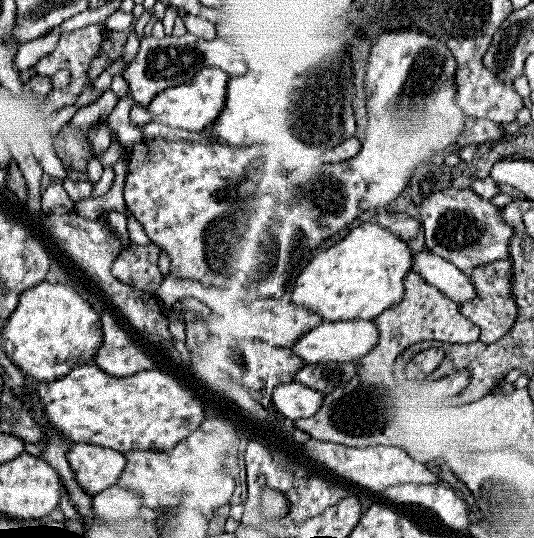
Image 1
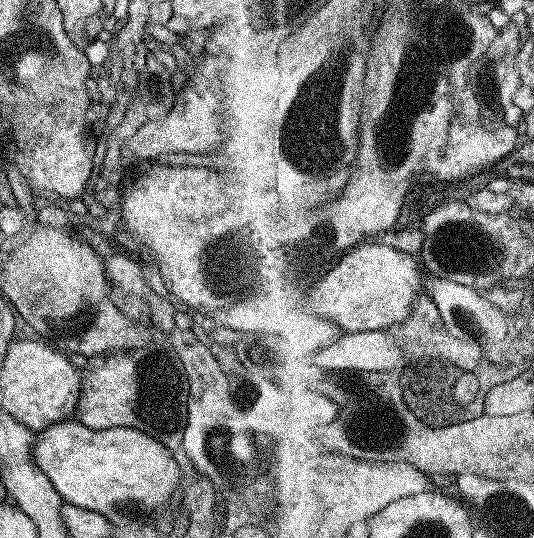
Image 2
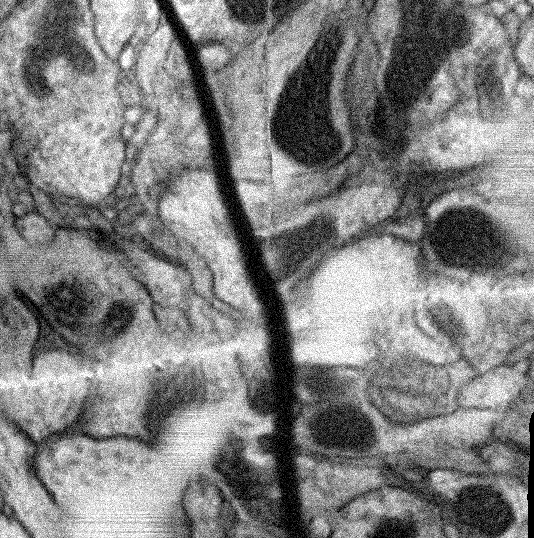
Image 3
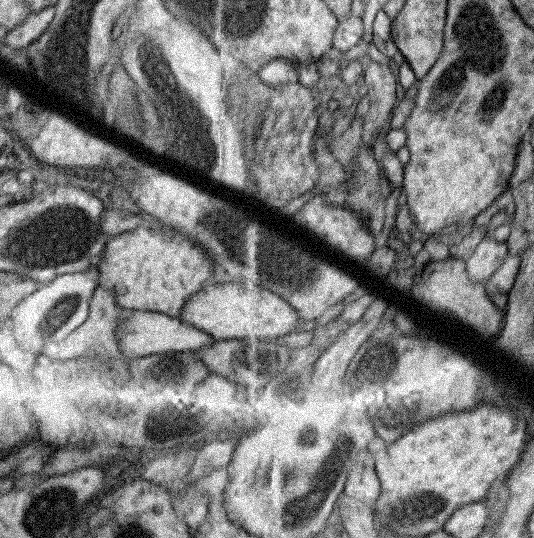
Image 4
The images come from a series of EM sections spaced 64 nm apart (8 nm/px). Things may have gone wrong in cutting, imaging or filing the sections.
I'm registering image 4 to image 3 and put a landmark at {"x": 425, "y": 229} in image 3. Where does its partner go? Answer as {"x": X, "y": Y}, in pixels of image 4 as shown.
{"x": 104, "y": 225}

